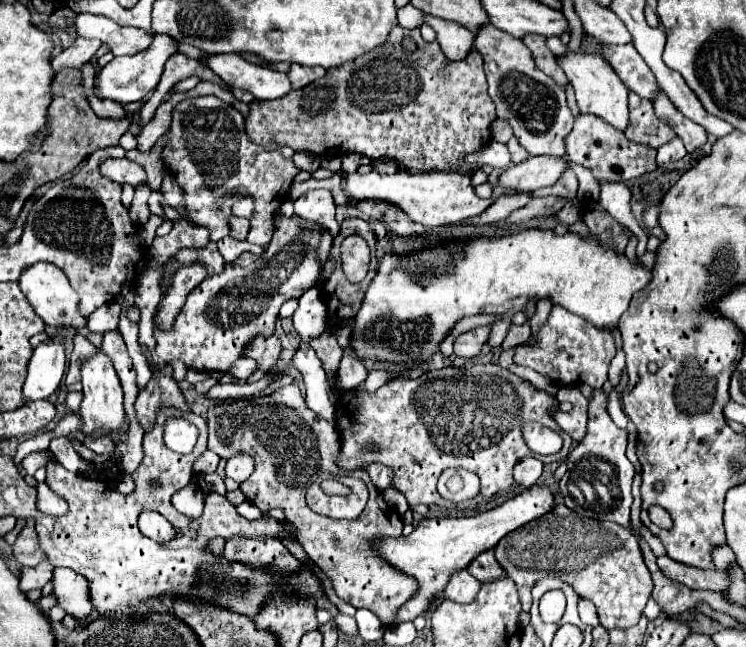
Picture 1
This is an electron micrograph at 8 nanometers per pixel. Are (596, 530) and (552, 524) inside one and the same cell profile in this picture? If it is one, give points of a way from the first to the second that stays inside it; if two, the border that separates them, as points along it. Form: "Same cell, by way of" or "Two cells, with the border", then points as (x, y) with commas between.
Same cell, by way of (574, 524)

